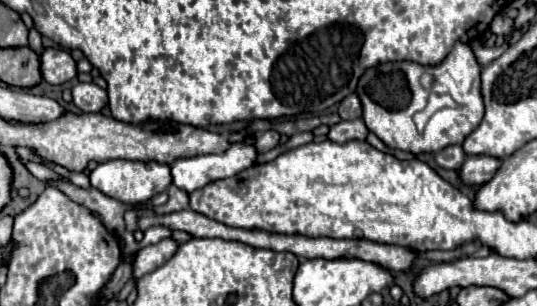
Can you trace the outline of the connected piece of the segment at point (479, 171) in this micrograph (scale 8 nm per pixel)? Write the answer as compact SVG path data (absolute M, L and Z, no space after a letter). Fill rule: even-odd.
M486 155L466 157L466 161L462 163L462 169L458 171L458 179L466 187L484 185L486 181L490 181L490 177L494 177L498 165L500 165L500 159L494 159L494 157L486 157Z

